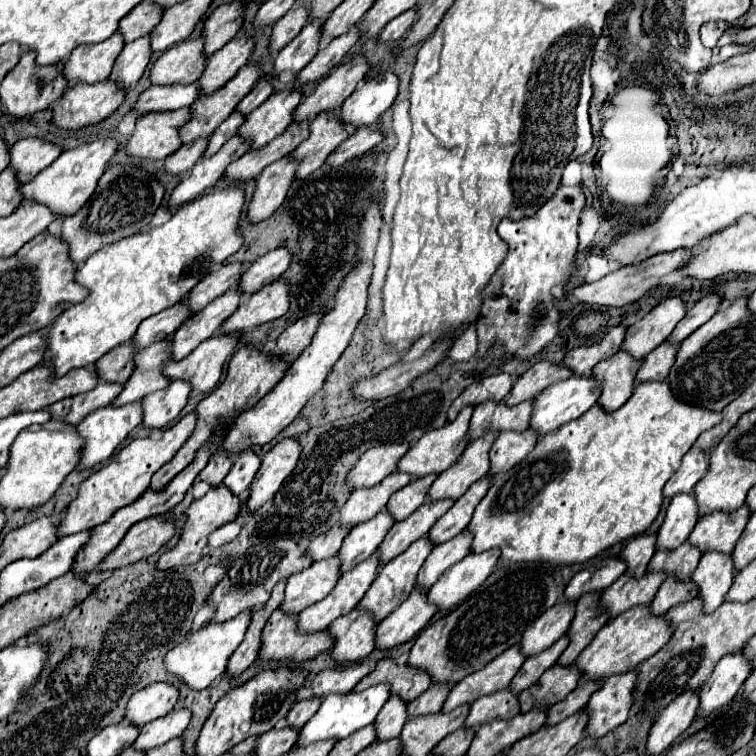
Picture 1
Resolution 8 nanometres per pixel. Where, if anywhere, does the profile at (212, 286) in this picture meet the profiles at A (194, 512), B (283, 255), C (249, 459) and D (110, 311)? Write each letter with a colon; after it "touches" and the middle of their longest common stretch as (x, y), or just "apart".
A: apart
B: touches (241, 275)
C: apart
D: touches (203, 278)

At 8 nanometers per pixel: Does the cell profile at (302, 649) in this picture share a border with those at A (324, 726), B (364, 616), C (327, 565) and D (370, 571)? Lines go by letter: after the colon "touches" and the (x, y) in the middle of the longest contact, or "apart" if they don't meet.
A: apart
B: touches (331, 637)
C: touches (287, 612)
D: touches (307, 632)

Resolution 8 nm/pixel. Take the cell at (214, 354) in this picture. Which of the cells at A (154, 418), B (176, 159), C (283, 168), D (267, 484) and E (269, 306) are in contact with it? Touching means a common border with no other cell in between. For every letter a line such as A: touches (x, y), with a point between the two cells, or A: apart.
A: touches (184, 380)
B: apart
C: apart
D: apart
E: touches (231, 331)

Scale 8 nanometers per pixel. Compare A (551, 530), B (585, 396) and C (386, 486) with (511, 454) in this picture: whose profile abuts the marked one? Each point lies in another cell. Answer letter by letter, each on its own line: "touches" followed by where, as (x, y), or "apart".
A: touches (518, 461)
B: touches (535, 431)
C: apart

